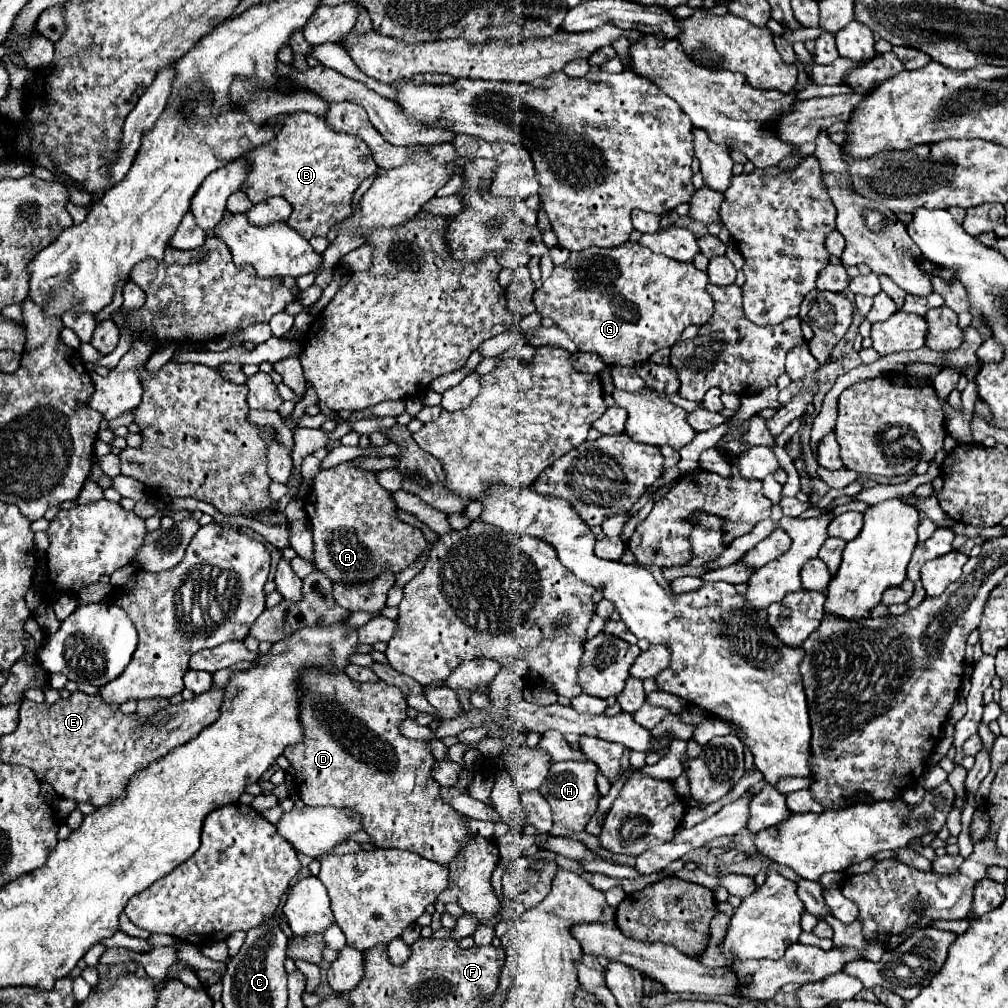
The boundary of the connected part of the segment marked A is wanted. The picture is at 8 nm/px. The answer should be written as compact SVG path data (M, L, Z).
M356 461L316 473L306 497L306 513L314 533L314 565L340 583L366 583L386 571L400 573L428 543L418 527L398 517L396 501L378 483L376 471L366 471Z

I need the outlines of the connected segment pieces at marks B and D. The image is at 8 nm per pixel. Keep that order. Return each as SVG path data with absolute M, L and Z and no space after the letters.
M294 113L276 119L276 123L280 123L276 139L246 155L250 171L240 191L244 191L252 203L276 195L284 197L294 209L288 219L292 229L304 239L326 237L340 219L352 213L354 191L366 177L378 173L378 165L364 141L354 135L330 131L324 117Z
M320 669L306 671L302 677L304 701L300 705L300 721L304 725L304 741L286 747L284 757L296 771L294 781L300 789L300 799L304 805L328 805L356 811L362 819L362 829L370 835L376 847L408 849L440 865L448 865L452 859L456 859L456 855L468 845L472 833L466 827L464 815L454 811L440 797L440 785L430 775L434 765L430 743L408 739L398 731L400 723L408 717L406 703L402 711L402 691L384 681L358 683L344 673L328 673Z

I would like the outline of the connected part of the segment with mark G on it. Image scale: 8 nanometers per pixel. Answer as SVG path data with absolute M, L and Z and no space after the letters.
M624 243L614 249L590 247L572 253L570 259L554 267L552 275L534 291L536 313L554 319L554 323L568 333L580 351L592 351L602 357L606 365L636 367L650 359L656 349L672 347L682 331L690 325L704 325L714 311L712 297L706 293L708 275L698 271L694 263L678 263L664 255L652 253L640 243Z

